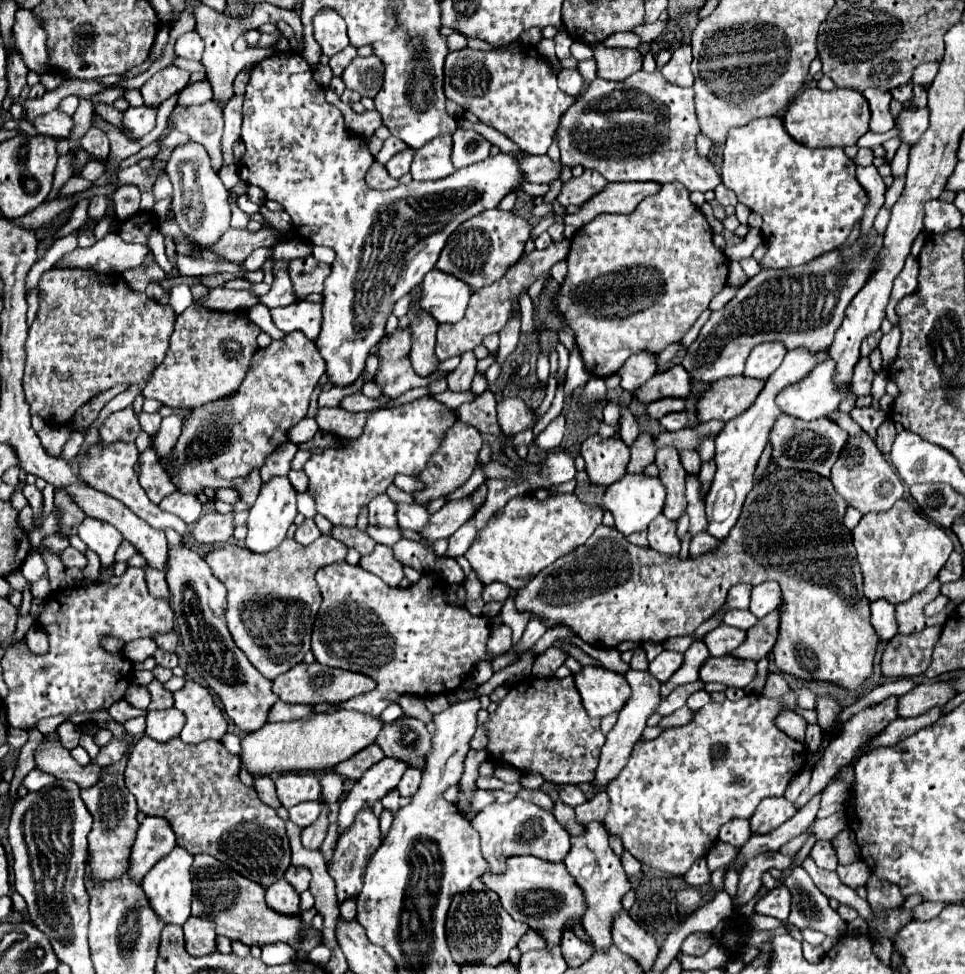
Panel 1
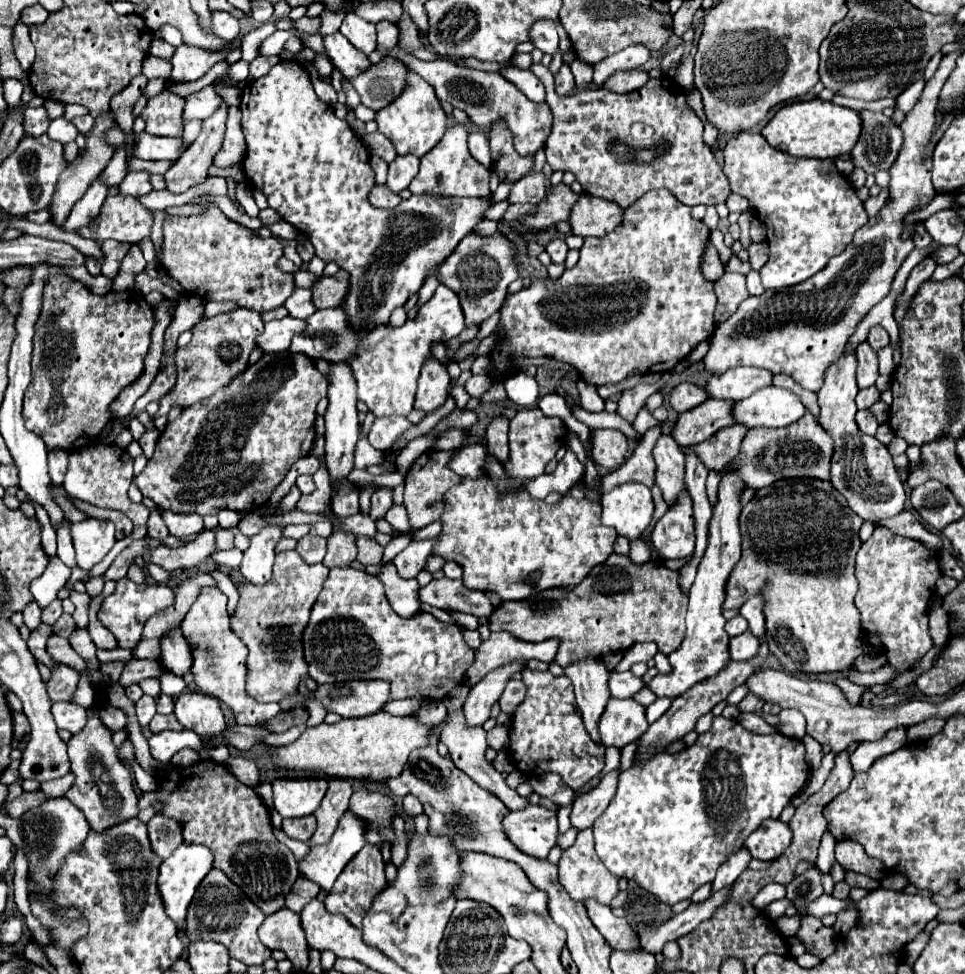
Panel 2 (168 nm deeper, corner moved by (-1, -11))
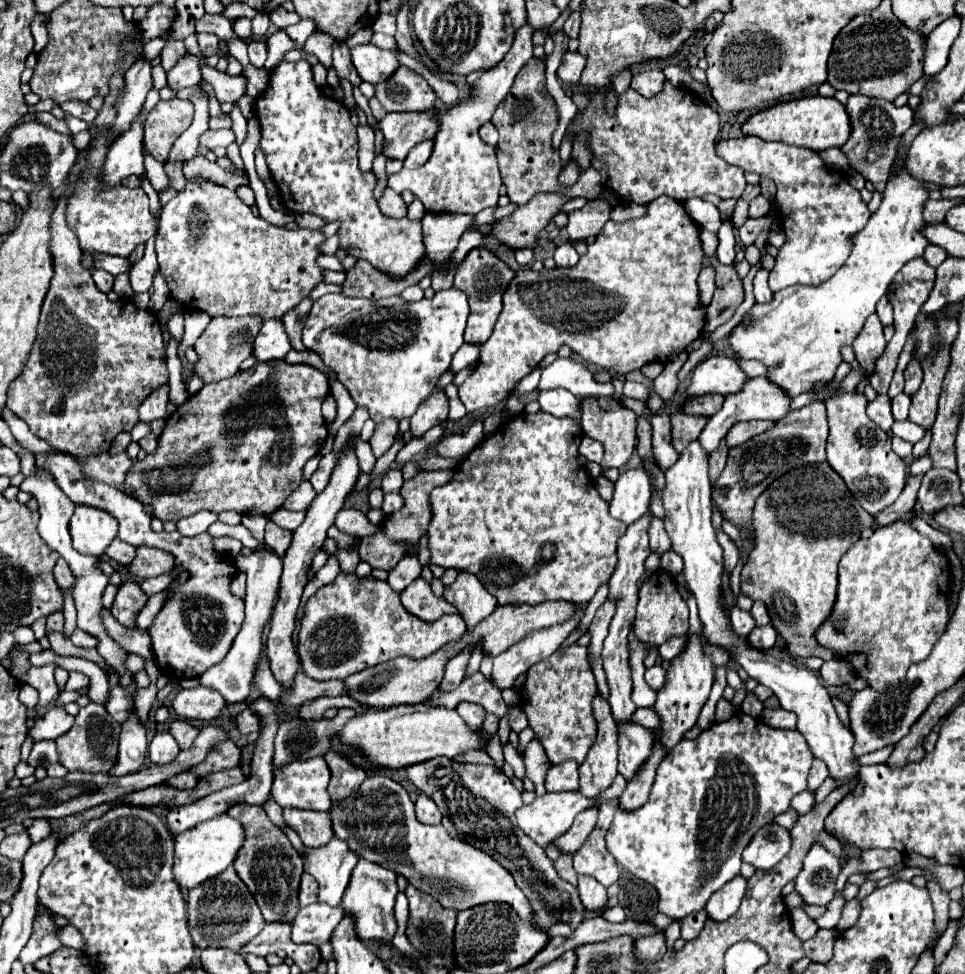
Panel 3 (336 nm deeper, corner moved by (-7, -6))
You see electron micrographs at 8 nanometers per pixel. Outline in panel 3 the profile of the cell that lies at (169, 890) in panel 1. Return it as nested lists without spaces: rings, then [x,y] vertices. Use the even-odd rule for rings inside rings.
[[[218,814],[210,820],[200,822],[198,826],[176,836],[176,856],[174,856],[174,878],[180,888],[194,888],[208,878],[224,872],[244,846],[244,826],[230,818],[228,814]]]

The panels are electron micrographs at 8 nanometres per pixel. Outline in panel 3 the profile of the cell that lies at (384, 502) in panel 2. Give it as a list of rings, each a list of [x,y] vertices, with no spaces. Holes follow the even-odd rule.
[[[390,468],[382,476],[382,490],[384,492],[400,492],[402,484],[404,484],[404,478],[402,478],[402,470],[400,468]]]

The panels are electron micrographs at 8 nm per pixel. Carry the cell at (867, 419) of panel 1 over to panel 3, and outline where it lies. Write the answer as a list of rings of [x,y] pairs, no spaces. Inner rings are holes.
[[[876,396],[876,400],[868,402],[868,416],[884,432],[888,432],[892,428],[892,424],[894,424],[892,410],[890,410],[890,398],[888,396]]]

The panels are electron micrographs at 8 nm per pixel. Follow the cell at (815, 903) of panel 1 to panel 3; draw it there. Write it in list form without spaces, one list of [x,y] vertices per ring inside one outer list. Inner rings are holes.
[[[814,842],[806,854],[804,868],[796,876],[796,892],[804,904],[826,906],[836,894],[836,878],[842,870],[842,860],[830,854],[820,842]]]

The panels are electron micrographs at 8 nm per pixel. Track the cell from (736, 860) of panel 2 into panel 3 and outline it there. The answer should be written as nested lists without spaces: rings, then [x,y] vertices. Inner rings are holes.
[[[736,876],[734,880],[730,880],[730,884],[726,884],[726,888],[722,888],[722,892],[714,892],[714,896],[706,902],[706,916],[714,922],[728,920],[736,914],[744,892],[746,880],[742,876]]]

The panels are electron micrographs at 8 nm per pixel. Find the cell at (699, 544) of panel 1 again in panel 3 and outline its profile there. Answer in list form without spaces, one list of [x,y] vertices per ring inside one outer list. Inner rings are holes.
[[[668,550],[660,556],[660,570],[672,574],[672,576],[678,576],[682,572],[682,558],[674,552],[674,550]]]

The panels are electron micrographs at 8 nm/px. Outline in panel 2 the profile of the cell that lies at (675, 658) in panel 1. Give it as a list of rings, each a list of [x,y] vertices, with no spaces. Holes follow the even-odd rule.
[[[724,471],[720,485],[718,485],[718,501],[712,507],[712,519],[708,525],[708,545],[704,557],[698,565],[696,581],[690,587],[690,605],[686,615],[686,637],[680,649],[668,655],[670,659],[670,673],[656,675],[648,687],[658,697],[678,697],[688,691],[694,683],[716,675],[728,661],[728,633],[724,631],[726,619],[722,617],[722,603],[724,603],[724,585],[732,571],[732,567],[740,559],[740,531],[738,531],[738,517],[742,511],[742,493],[744,481],[740,471]]]

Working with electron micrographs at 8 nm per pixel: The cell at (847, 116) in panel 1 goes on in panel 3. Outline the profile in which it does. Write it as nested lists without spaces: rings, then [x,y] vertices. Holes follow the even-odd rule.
[[[808,96],[808,98],[778,102],[750,116],[742,124],[742,132],[746,136],[776,140],[776,142],[784,142],[792,146],[810,148],[816,152],[826,148],[840,148],[850,136],[850,118],[846,116],[844,110],[846,108],[836,98],[824,98],[824,96]]]

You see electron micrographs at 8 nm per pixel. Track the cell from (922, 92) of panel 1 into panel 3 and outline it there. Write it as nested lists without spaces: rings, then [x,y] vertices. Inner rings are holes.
[[[854,94],[846,102],[846,112],[850,116],[852,132],[850,132],[848,142],[840,150],[846,154],[850,168],[854,168],[866,180],[870,180],[874,184],[874,190],[882,194],[884,188],[886,188],[886,182],[890,178],[890,166],[896,158],[898,138],[912,126],[914,110],[910,106],[896,108],[888,100],[878,100],[878,98],[868,98],[868,96],[862,96],[862,94]],[[872,146],[876,150],[870,150]]]

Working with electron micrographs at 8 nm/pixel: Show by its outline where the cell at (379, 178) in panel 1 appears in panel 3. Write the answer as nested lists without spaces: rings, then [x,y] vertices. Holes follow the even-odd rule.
[[[392,188],[384,190],[384,196],[378,200],[378,208],[388,218],[404,218],[406,216],[406,204],[400,194],[396,194]]]

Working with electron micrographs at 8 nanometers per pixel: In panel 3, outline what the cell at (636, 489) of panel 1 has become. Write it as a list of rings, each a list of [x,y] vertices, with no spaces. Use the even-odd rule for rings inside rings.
[[[628,470],[616,480],[614,498],[610,502],[610,516],[632,524],[648,512],[650,506],[650,478],[646,470]]]

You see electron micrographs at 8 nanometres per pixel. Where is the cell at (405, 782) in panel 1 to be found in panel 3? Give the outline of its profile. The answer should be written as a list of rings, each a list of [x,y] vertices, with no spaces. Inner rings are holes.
[[[420,794],[418,800],[416,800],[416,818],[418,818],[422,824],[436,826],[436,824],[440,824],[440,820],[442,820],[442,812],[438,810],[438,806],[436,806],[426,794]]]

